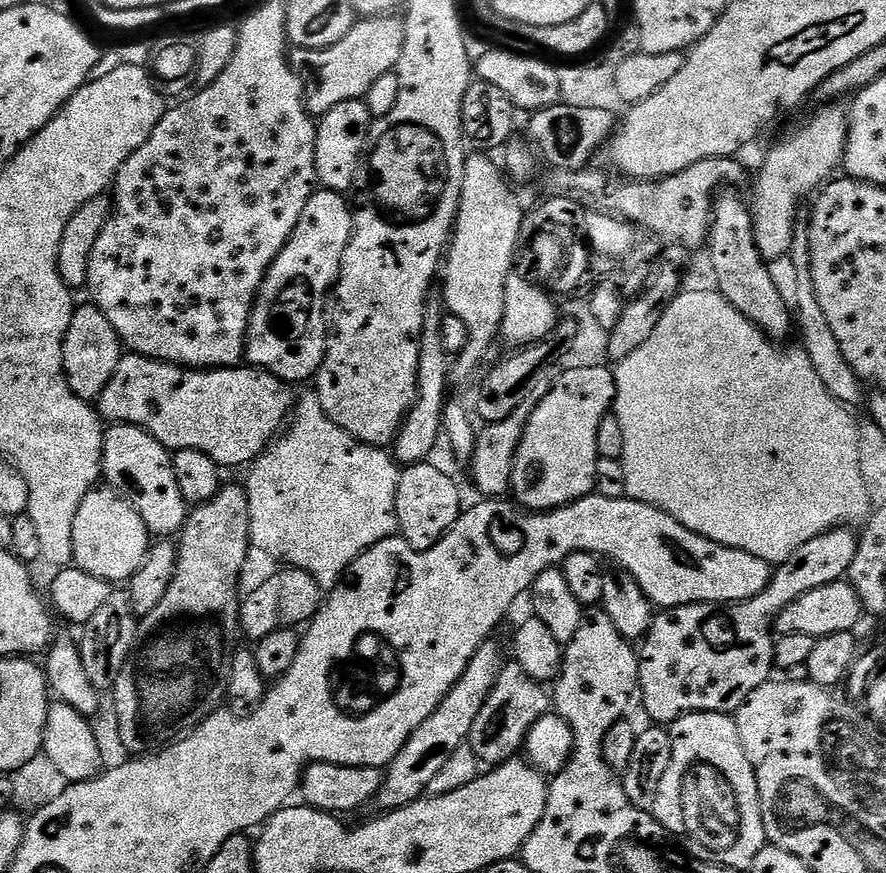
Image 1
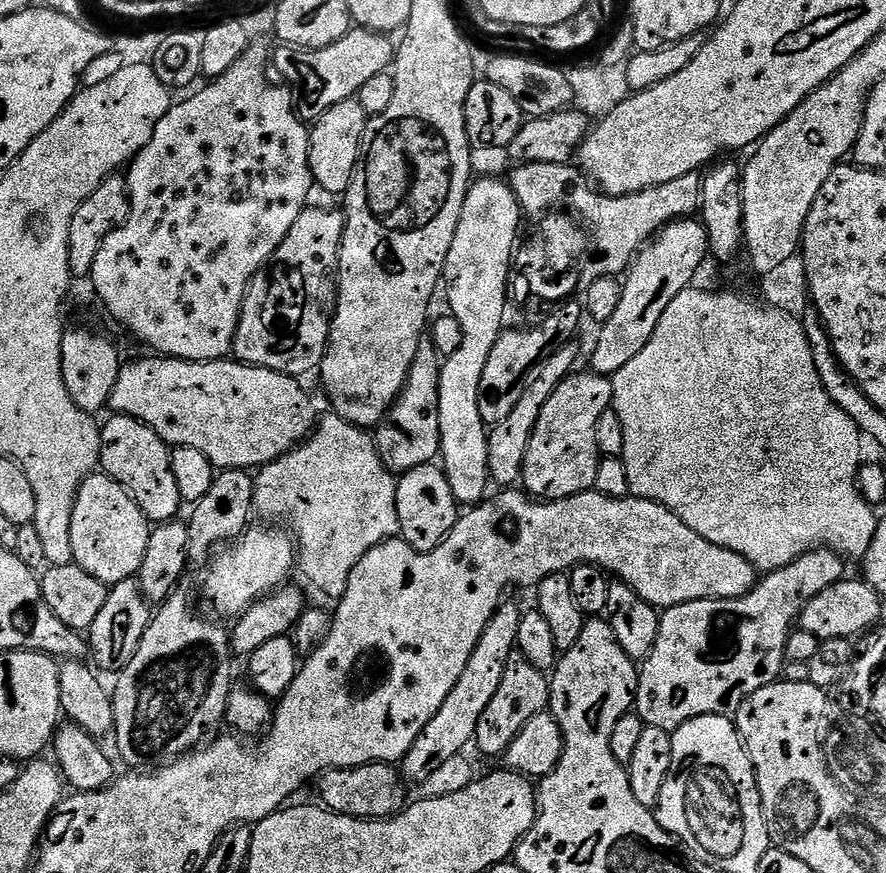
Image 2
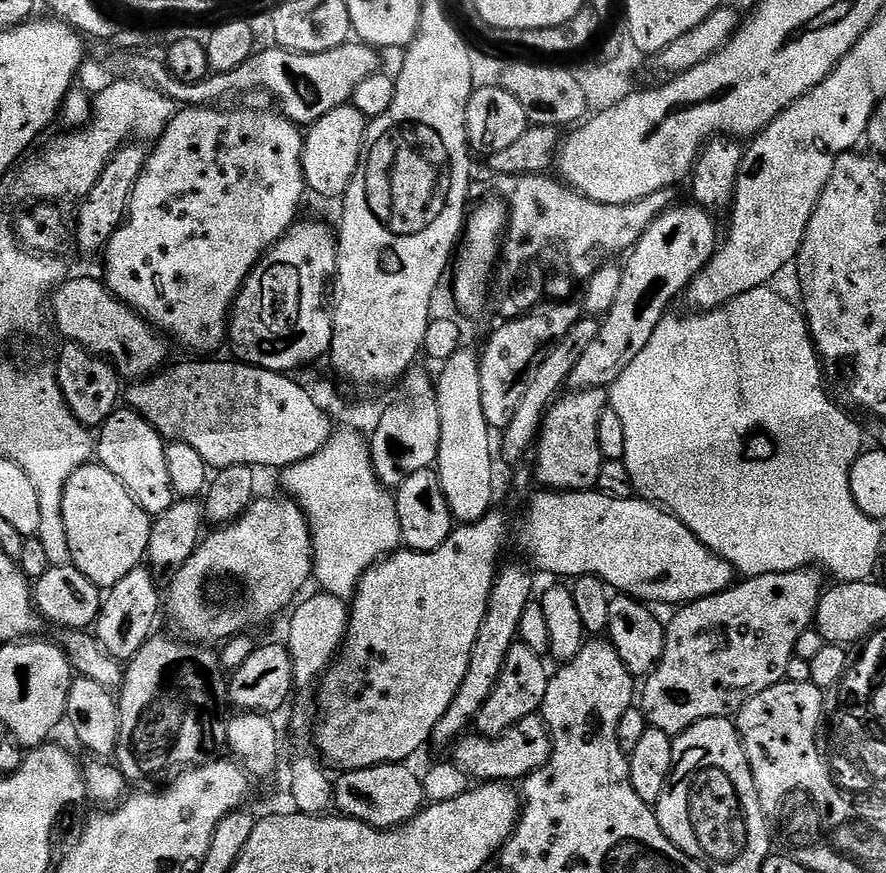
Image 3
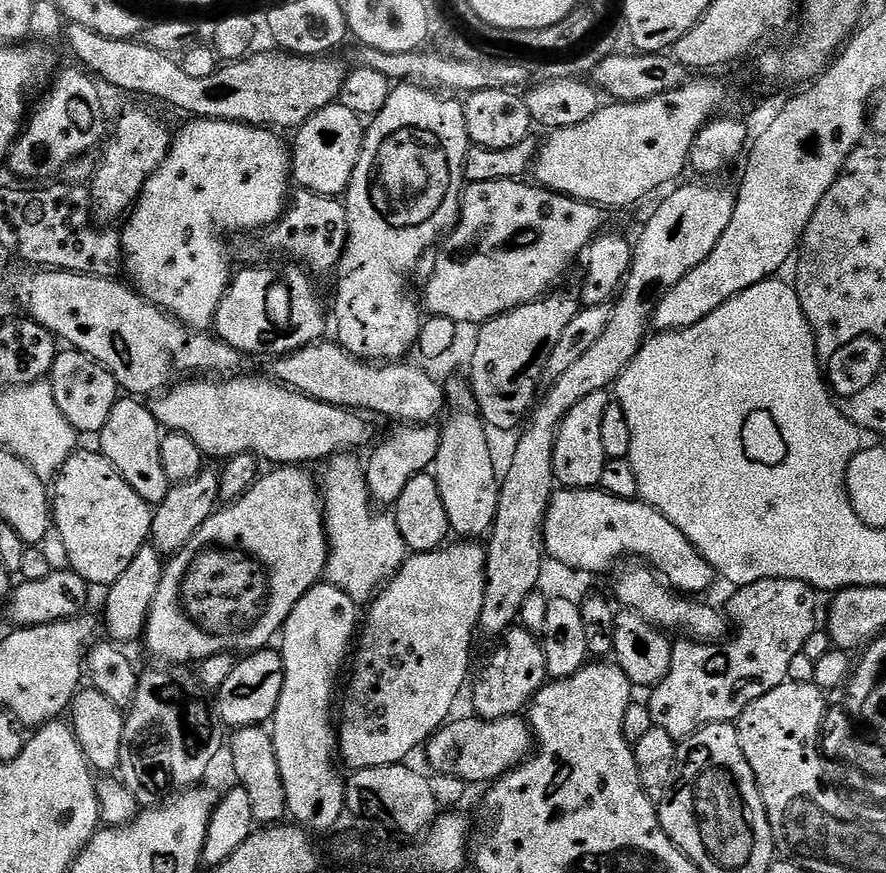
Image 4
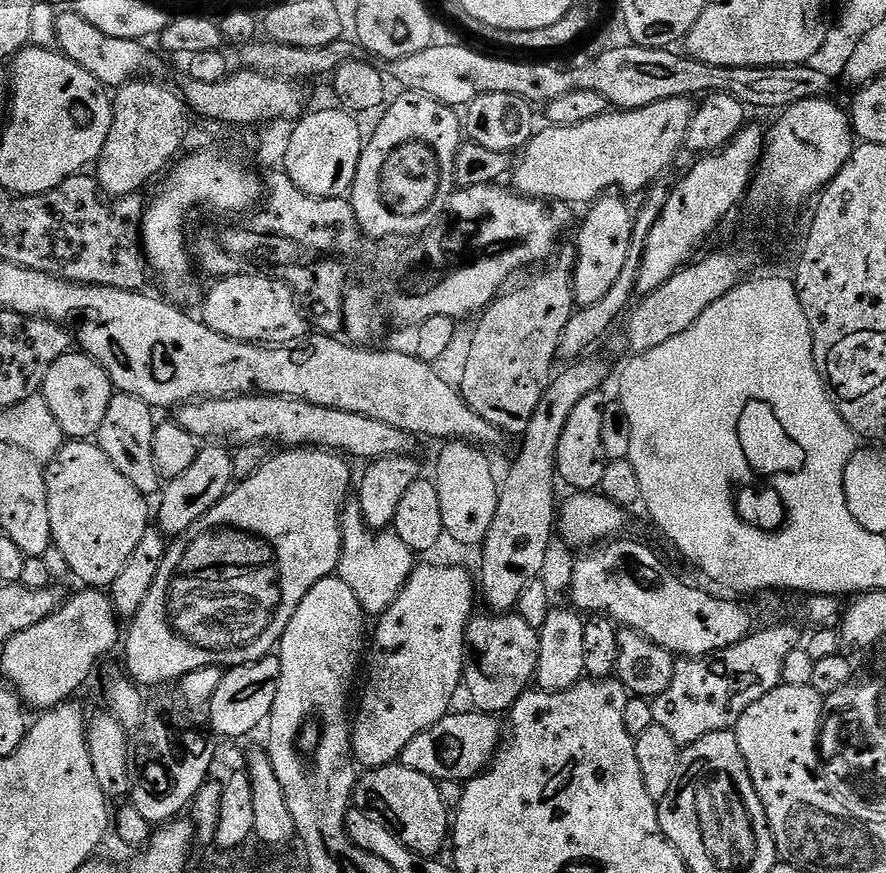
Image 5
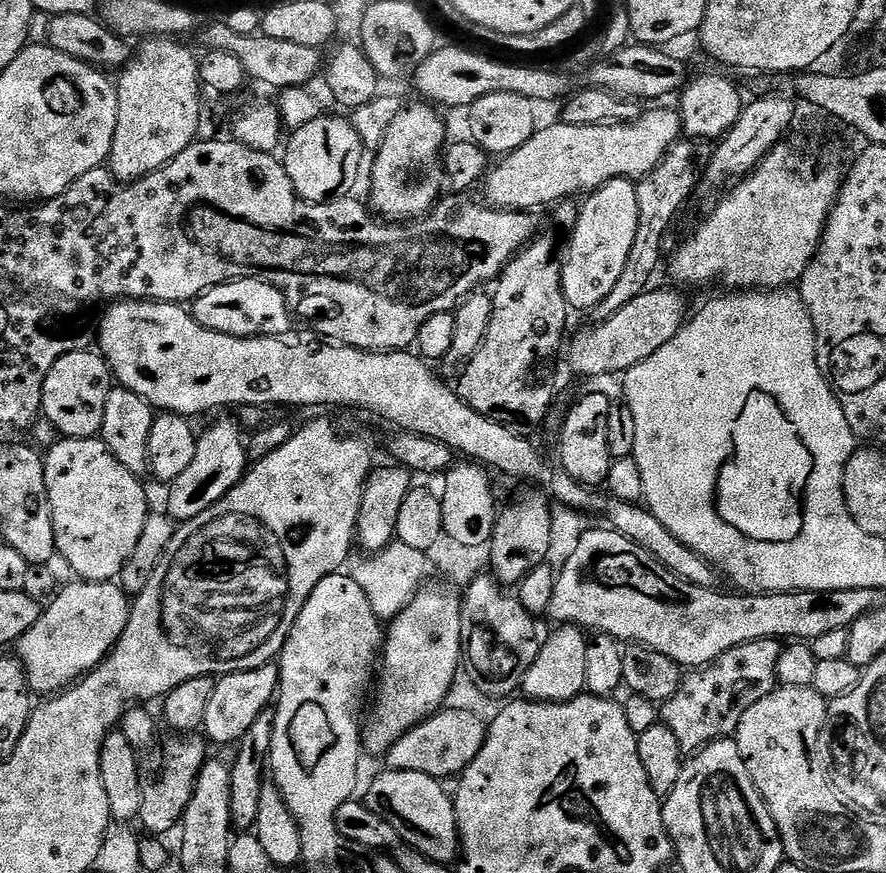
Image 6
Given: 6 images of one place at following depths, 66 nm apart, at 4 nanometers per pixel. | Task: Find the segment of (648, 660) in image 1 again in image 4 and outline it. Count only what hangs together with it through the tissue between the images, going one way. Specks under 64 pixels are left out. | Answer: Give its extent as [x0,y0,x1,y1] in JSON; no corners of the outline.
[647,578,818,742]

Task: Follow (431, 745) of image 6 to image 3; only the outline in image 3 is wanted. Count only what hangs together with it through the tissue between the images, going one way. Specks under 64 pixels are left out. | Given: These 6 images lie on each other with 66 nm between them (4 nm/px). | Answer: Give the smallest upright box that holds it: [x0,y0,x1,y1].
[451,714,552,782]

